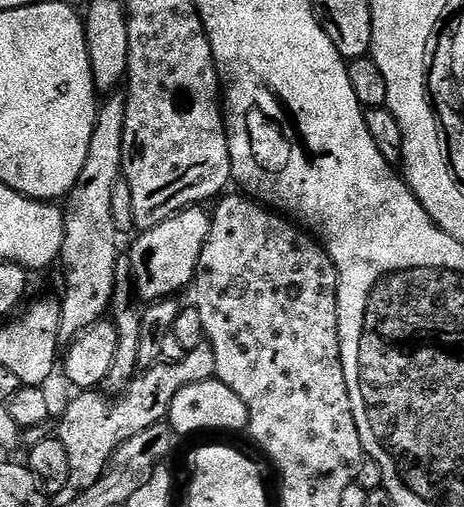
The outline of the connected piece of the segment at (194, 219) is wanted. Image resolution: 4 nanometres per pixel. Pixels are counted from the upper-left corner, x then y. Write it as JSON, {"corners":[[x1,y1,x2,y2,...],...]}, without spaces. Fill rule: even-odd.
{"corners":[[202,207,184,209,156,227,141,230,133,238,134,246,128,251,128,258,133,292,139,302,165,301,178,295,174,293,180,292,185,285,187,288,193,282,196,263,200,263,200,251,210,234,212,217,204,210]]}

